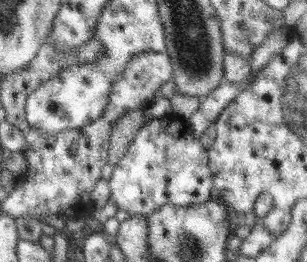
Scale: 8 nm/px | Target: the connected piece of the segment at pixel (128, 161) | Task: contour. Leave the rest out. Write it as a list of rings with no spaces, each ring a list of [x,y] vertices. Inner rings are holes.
[[[173,113],[153,118],[138,130],[124,157],[113,167],[111,197],[120,210],[147,216],[163,205],[189,206],[213,198],[207,148],[194,138],[186,120]]]

